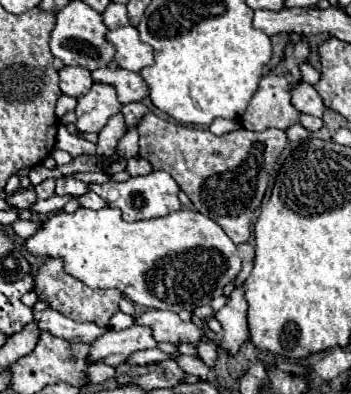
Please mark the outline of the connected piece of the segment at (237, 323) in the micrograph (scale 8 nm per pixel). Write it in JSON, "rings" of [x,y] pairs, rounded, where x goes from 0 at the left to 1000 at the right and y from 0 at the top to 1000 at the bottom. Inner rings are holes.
{"rings":[[[695,721],[672,726],[650,751],[650,772],[621,787],[615,812],[638,832],[632,883],[655,898],[672,898],[684,873],[707,863],[707,822],[701,822],[701,756],[695,756]]]}

